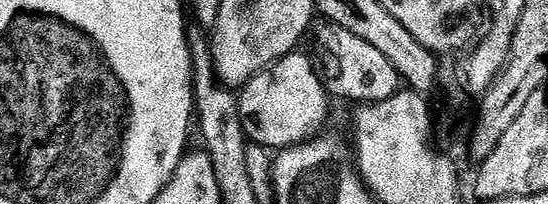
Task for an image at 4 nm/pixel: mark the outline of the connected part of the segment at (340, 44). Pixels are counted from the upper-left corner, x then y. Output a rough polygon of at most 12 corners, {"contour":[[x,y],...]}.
{"contour":[[336,23],[314,32],[328,96],[358,105],[401,80],[369,41]]}

